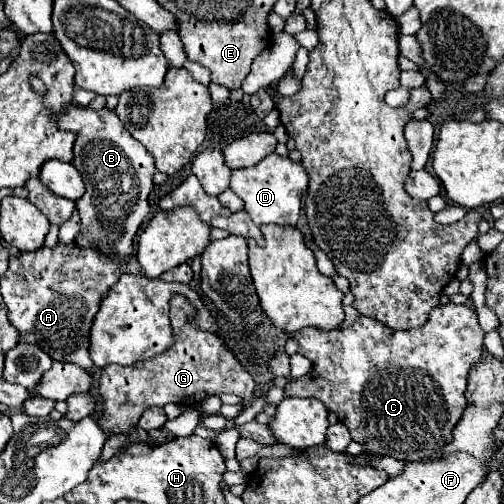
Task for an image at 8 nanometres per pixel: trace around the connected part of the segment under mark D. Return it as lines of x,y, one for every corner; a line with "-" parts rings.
276,152
260,160
252,168
240,168
232,172
230,188
244,200
244,208
252,216
256,226
262,224
292,224
296,226
300,208
302,208
302,194
308,190
308,174
300,162
290,158
278,156

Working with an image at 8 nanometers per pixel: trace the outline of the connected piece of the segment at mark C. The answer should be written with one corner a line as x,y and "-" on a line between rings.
440,304
436,306
432,312
430,312
430,318
426,320
424,326
420,328
414,328
414,330
392,330
392,328
386,328
384,324
380,324
378,320
374,318
368,318
368,316
362,316
358,314
352,306
344,306
346,310
346,318
334,328
334,330
320,330
320,328
302,328
300,332
294,334
294,340
298,344
298,354
306,356
308,360
312,360
312,370
298,378
296,382
292,384
286,384
286,396
314,396
318,400
322,400
326,404
326,408
330,412
334,412
338,416
338,420
350,430
352,434
352,440
356,442
362,442
366,446
366,452
372,452
376,456
394,456
398,460
406,460
406,462
418,462
422,458
428,458
428,456
434,456
438,450
442,450
446,444
450,444
452,440
452,430
456,426
456,422
460,420
464,408
466,408
466,398
464,398
464,392
466,392
466,386
468,386
468,374
470,370
474,368
474,364
478,364
480,360
480,352
482,352
482,340
484,340
484,332
478,324
478,316
474,312
474,308
470,306
454,306
454,304

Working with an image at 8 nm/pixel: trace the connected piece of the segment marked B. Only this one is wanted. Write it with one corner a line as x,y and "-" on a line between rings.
70,106
58,124
62,130
78,128
72,166
82,174
86,184
84,196
76,200
76,210
82,224
88,226
76,236
74,242
80,248
94,248
102,254
116,256
116,260
126,260
132,256
132,240
140,224
150,214
148,196
154,188
154,158
130,136
118,116
108,108
88,110

